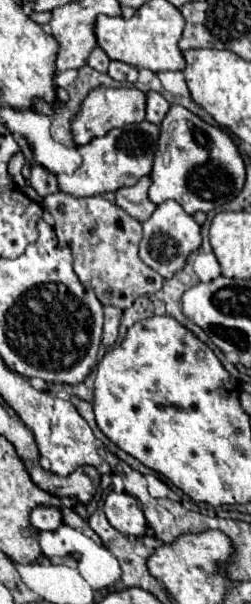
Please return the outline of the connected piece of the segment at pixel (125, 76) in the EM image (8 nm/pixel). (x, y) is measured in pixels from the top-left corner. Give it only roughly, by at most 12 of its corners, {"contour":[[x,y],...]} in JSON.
{"contour":[[113,60],[109,76],[117,82],[137,82],[139,70]]}

